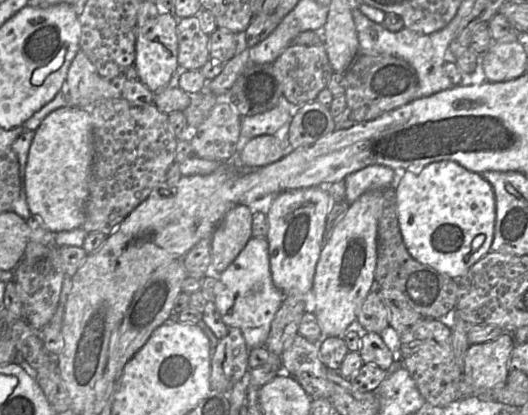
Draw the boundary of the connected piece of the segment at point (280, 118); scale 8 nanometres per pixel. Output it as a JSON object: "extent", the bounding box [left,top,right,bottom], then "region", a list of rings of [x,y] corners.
{"extent":[240,96,293,142],"region":[[[282,96],[282,101],[265,112],[241,117],[240,137],[248,142],[261,135],[274,135],[293,116],[292,105]]]}

